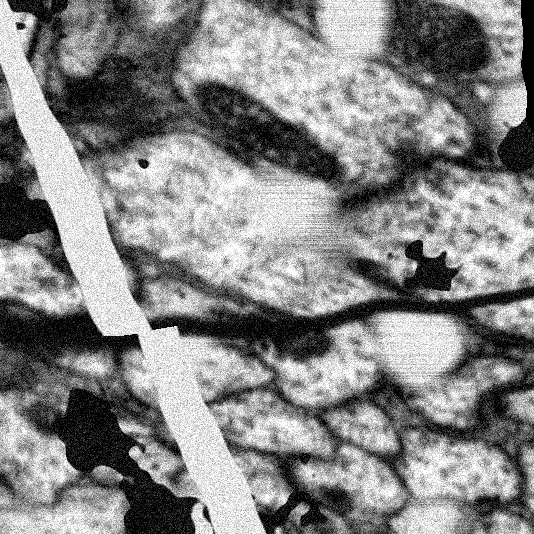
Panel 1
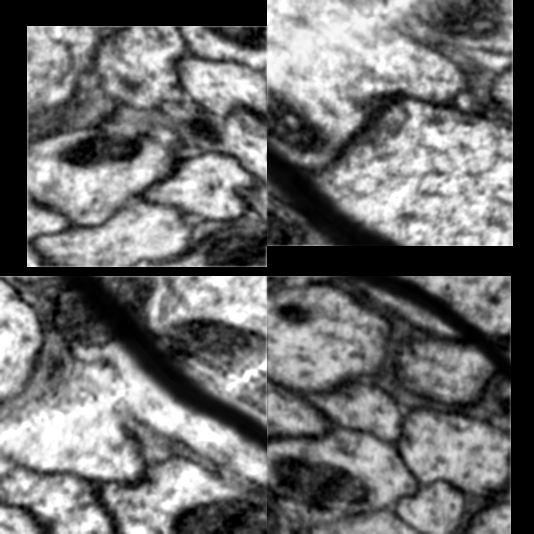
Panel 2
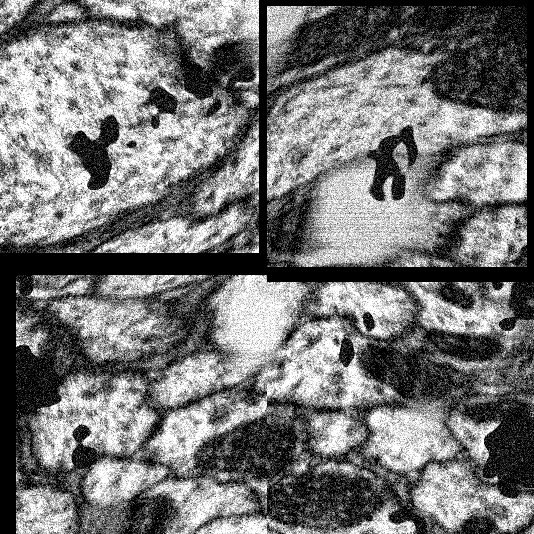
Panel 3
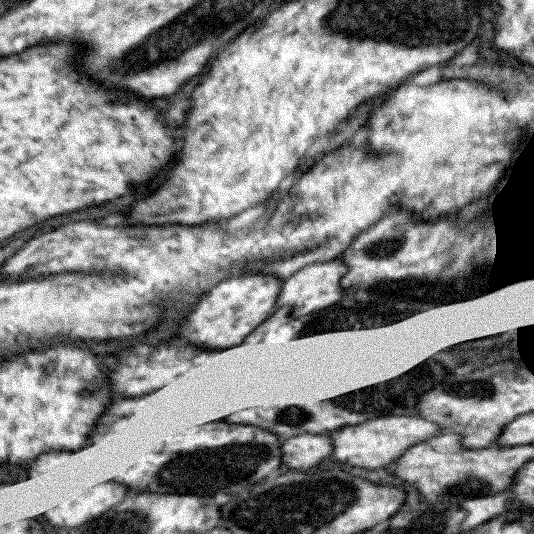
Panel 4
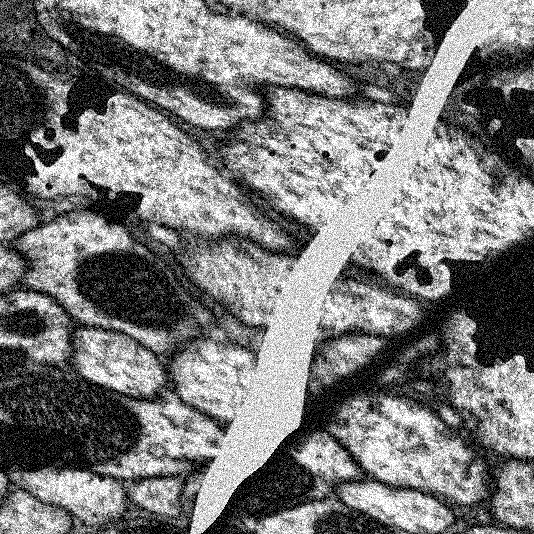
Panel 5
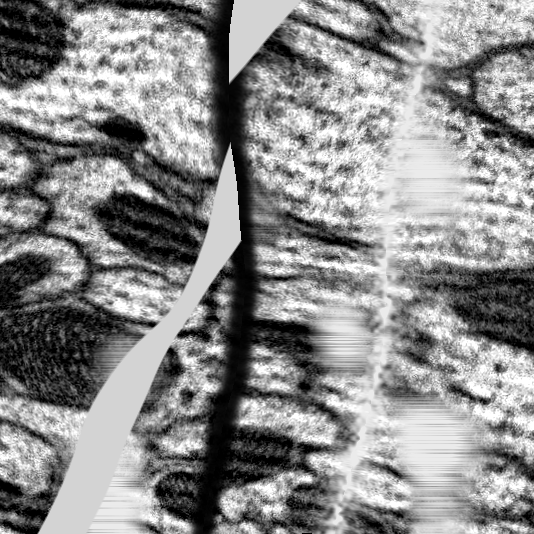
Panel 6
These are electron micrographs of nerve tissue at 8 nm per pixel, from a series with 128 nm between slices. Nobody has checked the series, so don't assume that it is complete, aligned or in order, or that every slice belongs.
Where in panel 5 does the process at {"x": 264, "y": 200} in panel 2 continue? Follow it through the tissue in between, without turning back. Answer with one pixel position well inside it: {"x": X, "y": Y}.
{"x": 159, "y": 496}

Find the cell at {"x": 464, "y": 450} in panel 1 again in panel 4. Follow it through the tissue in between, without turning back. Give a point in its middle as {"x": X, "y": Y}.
{"x": 54, "y": 400}

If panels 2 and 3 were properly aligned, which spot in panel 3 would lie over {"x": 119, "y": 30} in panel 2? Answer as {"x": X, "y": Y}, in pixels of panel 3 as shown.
{"x": 470, "y": 301}

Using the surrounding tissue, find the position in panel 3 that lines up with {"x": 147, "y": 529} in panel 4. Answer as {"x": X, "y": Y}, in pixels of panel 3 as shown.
{"x": 201, "y": 505}

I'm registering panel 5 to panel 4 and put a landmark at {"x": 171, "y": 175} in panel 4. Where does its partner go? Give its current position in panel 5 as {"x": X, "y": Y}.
{"x": 280, "y": 210}

